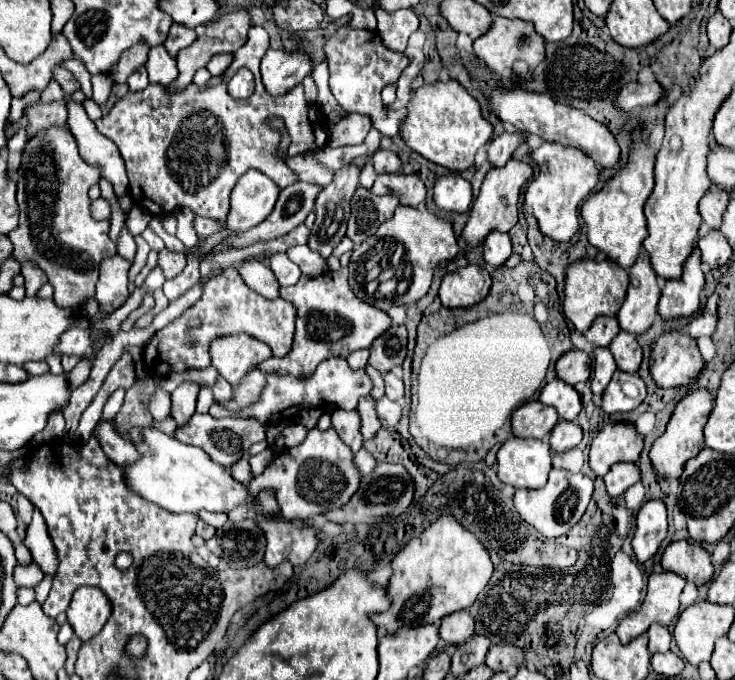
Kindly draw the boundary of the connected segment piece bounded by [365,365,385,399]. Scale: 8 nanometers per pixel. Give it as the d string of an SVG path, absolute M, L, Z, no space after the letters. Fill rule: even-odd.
M370 365L365 367L365 371L368 373L373 382L371 396L376 399L382 399L385 394L385 384L381 374Z

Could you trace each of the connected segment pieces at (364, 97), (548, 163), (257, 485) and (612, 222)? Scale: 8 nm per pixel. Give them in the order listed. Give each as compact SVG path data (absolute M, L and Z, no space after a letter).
M340 27L326 41L326 59L330 67L330 91L344 111L358 111L372 117L372 125L386 137L400 137L400 123L406 119L406 111L386 111L380 101L380 91L388 83L396 83L402 69L408 65L404 53L394 53L382 45L382 39L374 31L358 31Z
M542 143L532 151L534 163L538 163L538 175L528 185L524 201L532 207L532 215L538 221L540 231L554 241L570 241L576 233L576 207L588 197L588 191L600 181L600 171L590 155L576 147L564 147L560 143Z
M330 427L326 431L320 429L310 429L308 437L304 439L304 443L286 449L284 455L280 455L264 469L262 475L254 477L250 481L250 491L258 493L260 489L274 489L276 491L276 499L280 505L280 511L286 519L308 519L312 515L318 513L326 513L330 509L340 509L348 503L348 499L354 495L356 487L360 487L360 471L358 467L354 467L354 453L350 451L350 447L336 435L336 431Z
M634 133L634 149L630 153L628 165L618 171L618 175L596 195L588 197L582 203L582 217L586 223L586 235L590 245L602 251L610 261L622 269L630 269L632 263L642 253L642 241L646 237L646 219L644 203L654 187L654 151L648 147L648 141L642 139L642 133Z

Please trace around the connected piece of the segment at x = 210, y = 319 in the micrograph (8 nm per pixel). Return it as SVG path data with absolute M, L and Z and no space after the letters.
M224 269L220 275L210 277L202 285L202 297L190 309L186 309L168 327L154 333L150 347L156 351L160 363L168 365L172 373L210 367L210 353L208 353L210 343L214 339L236 333L246 333L266 343L272 349L274 357L284 357L292 349L294 323L296 323L296 309L292 303L282 298L264 299L258 293L254 293L244 281L240 281L236 269Z

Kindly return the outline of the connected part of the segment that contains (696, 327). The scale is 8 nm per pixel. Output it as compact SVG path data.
M710 295L702 313L690 321L690 335L698 337L712 337L718 325L718 295Z

